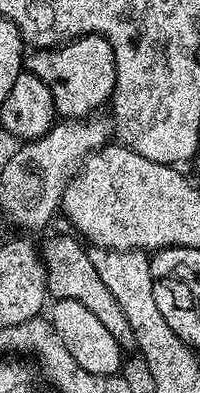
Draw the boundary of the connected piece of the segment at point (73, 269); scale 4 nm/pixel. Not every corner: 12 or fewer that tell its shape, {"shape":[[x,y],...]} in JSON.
{"shape":[[56,235],[41,246],[49,294],[98,315],[121,350],[130,322],[87,248]]}

